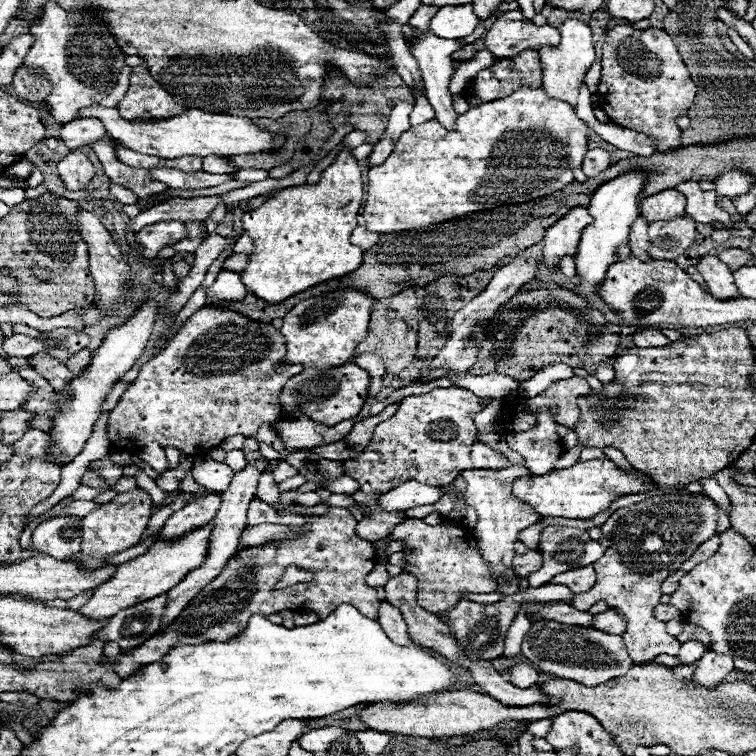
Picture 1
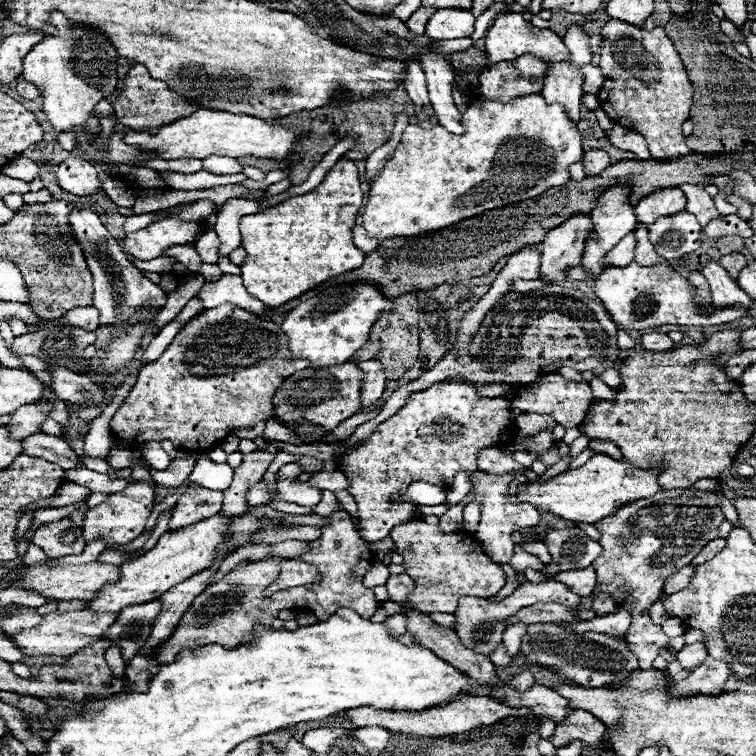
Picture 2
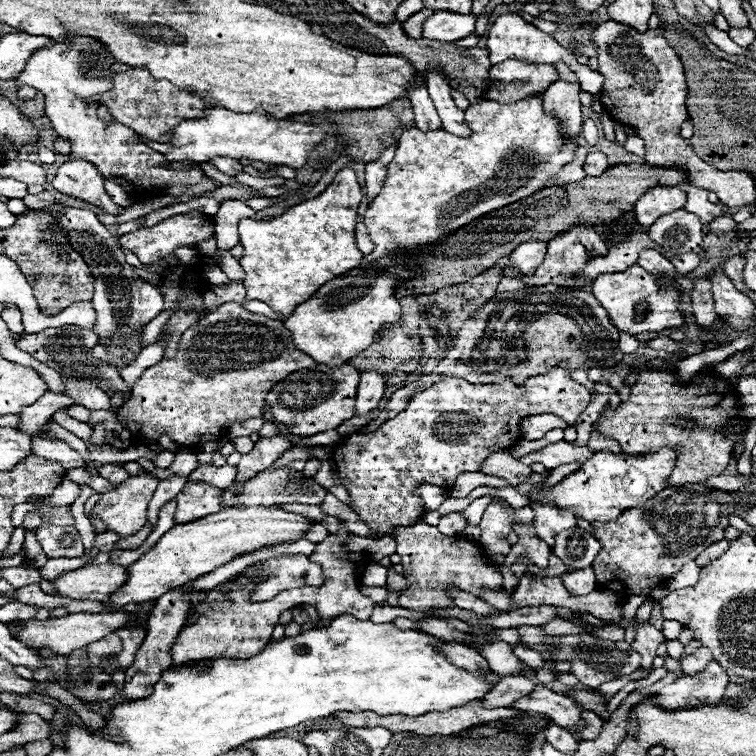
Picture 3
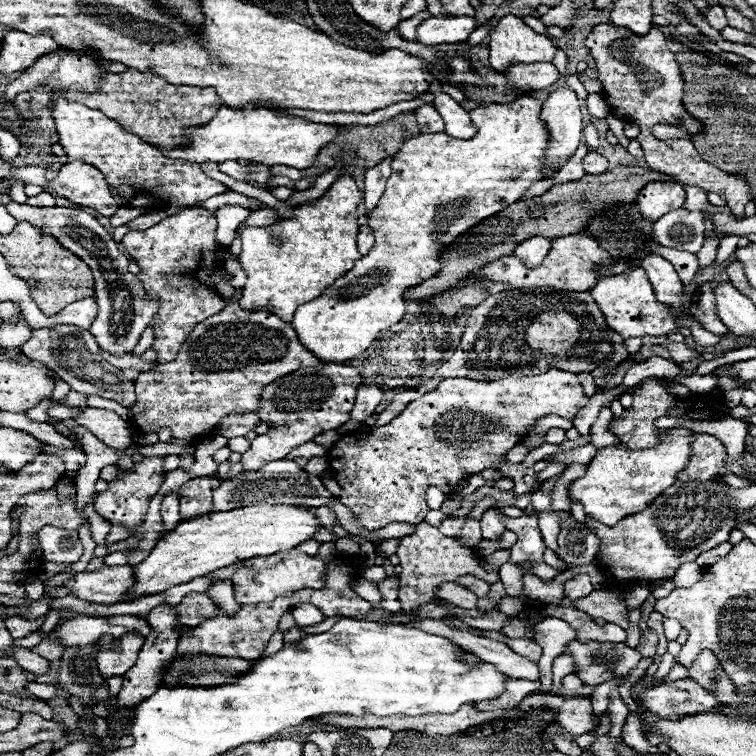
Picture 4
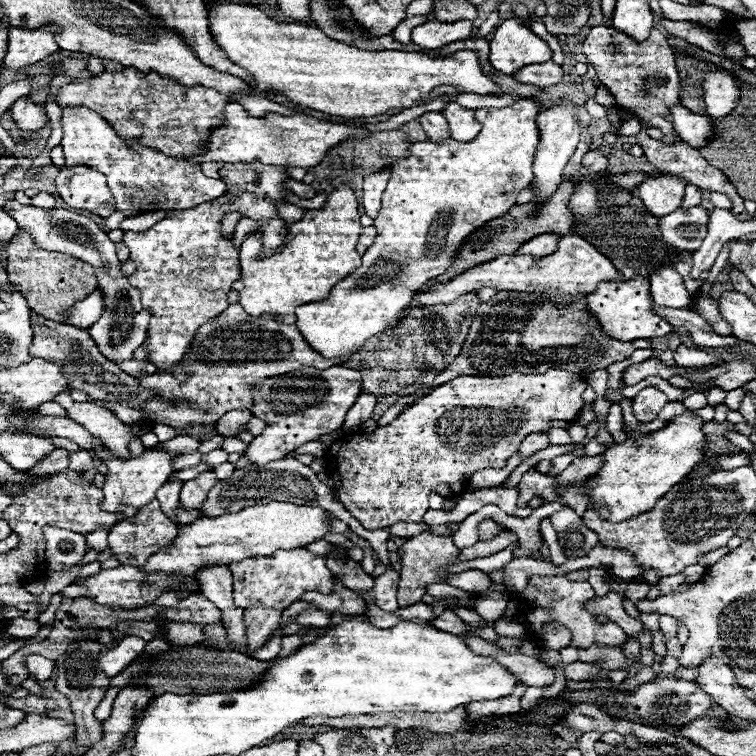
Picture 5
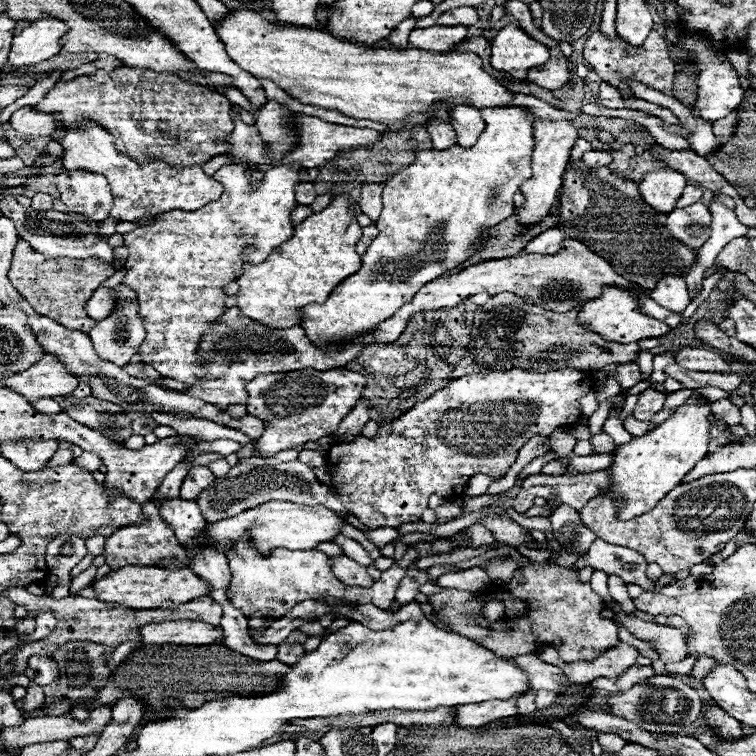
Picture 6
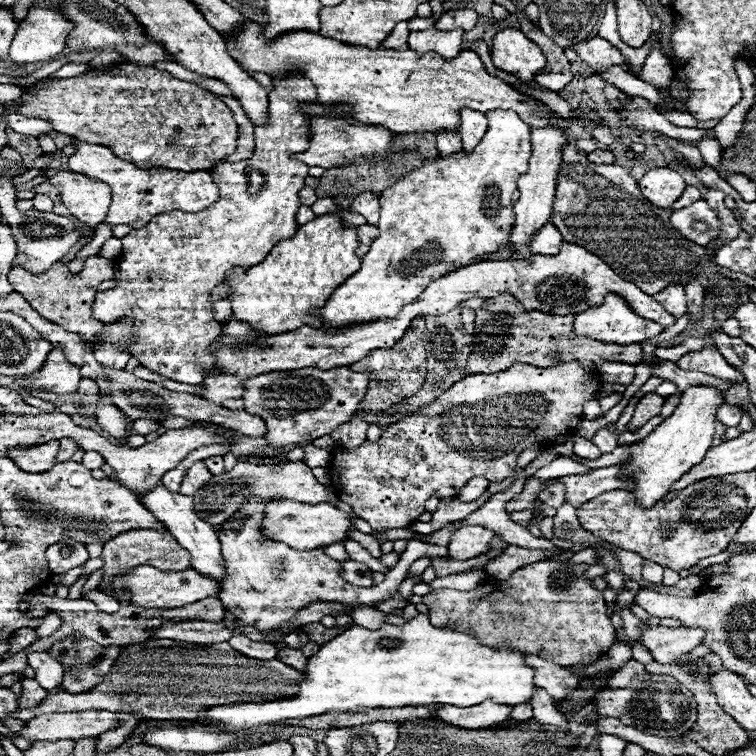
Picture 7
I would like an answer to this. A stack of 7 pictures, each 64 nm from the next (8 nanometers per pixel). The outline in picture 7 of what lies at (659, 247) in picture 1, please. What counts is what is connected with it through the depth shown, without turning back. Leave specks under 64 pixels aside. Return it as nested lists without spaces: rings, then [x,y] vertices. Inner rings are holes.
[[[698,200],[682,210],[674,210],[670,222],[696,244],[710,244],[710,240],[720,234],[718,214],[704,200]]]

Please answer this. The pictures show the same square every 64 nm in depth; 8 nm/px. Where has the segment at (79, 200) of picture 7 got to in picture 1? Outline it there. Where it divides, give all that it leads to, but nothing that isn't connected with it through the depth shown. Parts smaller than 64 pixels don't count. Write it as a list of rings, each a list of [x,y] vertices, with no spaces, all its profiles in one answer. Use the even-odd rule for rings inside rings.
[[[72,150],[58,162],[58,176],[68,190],[84,190],[94,178],[94,166],[82,152]]]

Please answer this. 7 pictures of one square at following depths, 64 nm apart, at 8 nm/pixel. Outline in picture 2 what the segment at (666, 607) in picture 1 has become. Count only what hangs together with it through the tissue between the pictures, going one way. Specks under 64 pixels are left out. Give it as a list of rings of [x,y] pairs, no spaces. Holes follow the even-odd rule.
[[[658,600],[658,602],[652,604],[652,608],[650,608],[650,618],[652,618],[652,622],[658,624],[658,626],[662,626],[662,624],[670,618],[670,616],[666,616],[666,610],[664,610],[664,606],[662,606],[662,600]]]

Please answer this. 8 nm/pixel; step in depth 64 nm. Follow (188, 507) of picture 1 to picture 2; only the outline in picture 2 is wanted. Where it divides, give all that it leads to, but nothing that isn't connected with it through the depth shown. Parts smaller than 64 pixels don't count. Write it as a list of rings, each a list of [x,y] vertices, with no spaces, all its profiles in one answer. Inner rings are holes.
[[[190,484],[188,490],[178,498],[172,518],[170,530],[184,528],[188,524],[196,524],[204,518],[210,518],[222,510],[222,492],[208,490],[198,484]]]

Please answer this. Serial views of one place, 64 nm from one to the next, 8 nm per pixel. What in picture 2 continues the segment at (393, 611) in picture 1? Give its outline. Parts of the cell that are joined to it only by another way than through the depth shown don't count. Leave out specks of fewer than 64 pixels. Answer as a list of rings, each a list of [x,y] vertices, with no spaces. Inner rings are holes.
[[[402,614],[390,616],[390,618],[386,620],[386,624],[388,624],[390,634],[402,634],[402,632],[406,632],[406,616],[402,616]]]

